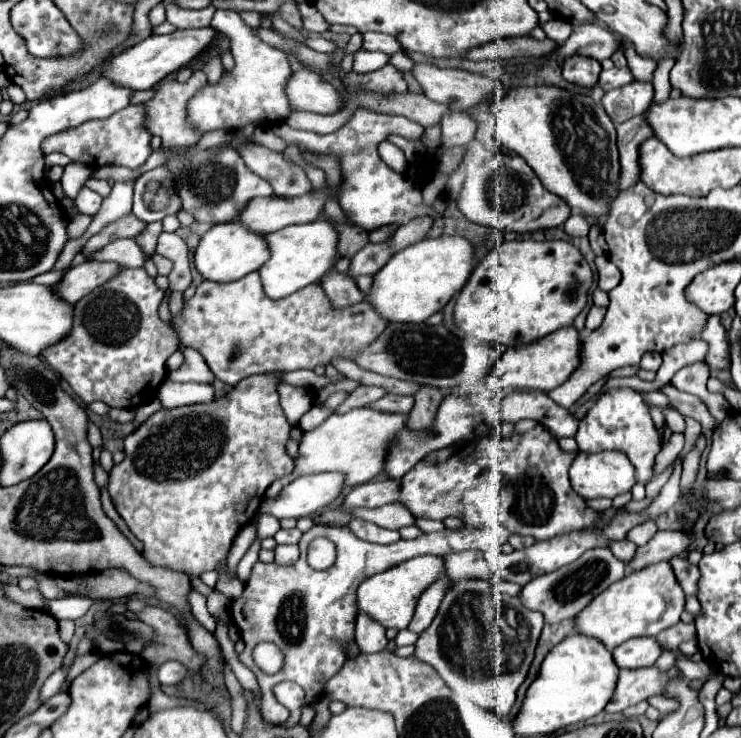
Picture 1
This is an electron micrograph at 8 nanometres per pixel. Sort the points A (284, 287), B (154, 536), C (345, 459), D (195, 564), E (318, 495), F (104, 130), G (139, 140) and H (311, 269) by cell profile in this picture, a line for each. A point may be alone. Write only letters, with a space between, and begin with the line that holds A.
A H
B D
C
E
F G

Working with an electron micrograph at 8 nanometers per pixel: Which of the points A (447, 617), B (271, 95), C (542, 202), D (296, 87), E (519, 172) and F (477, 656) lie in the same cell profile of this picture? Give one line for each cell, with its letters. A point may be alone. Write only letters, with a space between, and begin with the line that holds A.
A F
B
C E
D

